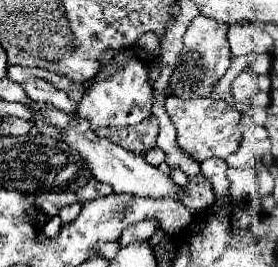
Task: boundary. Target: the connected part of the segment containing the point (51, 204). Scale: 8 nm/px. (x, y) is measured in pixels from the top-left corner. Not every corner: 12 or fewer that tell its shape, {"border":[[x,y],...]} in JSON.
{"border":[[74,191],[30,194],[34,205],[51,218],[70,203]]}

